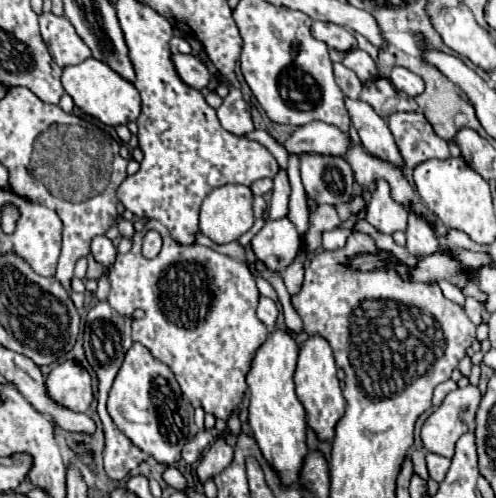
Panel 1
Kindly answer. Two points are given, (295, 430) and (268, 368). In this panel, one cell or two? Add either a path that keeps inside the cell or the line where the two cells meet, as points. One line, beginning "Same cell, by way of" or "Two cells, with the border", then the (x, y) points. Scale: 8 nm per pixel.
Same cell, by way of (270, 403)

